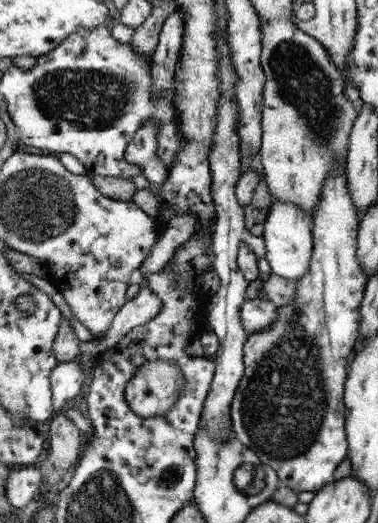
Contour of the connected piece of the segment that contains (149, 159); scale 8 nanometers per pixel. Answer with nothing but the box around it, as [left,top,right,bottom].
[126,122,170,186]

